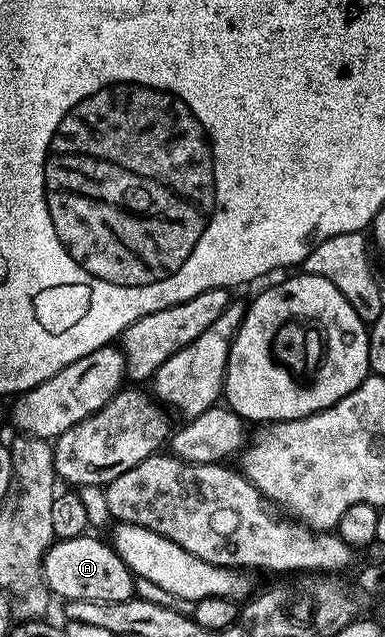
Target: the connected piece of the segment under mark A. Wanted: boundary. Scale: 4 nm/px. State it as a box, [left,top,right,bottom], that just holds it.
[43,534,134,601]

